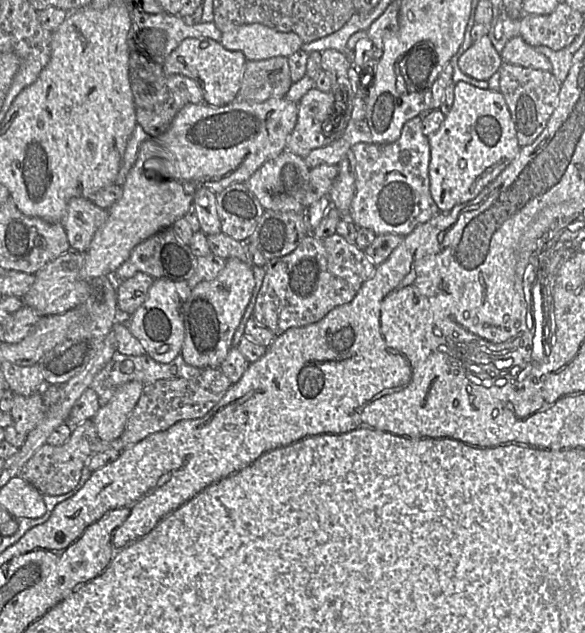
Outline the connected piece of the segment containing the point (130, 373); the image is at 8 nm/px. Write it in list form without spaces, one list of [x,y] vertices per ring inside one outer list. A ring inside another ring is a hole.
[[[116,351],[110,361],[94,377],[89,387],[95,390],[95,392],[98,394],[100,406],[104,406],[110,401],[115,391],[124,383],[138,381],[144,385],[148,385],[160,379],[190,379],[198,376],[202,369],[204,368],[198,368],[187,364],[180,354],[168,363],[160,363],[152,359],[146,353],[142,355],[124,355]]]

